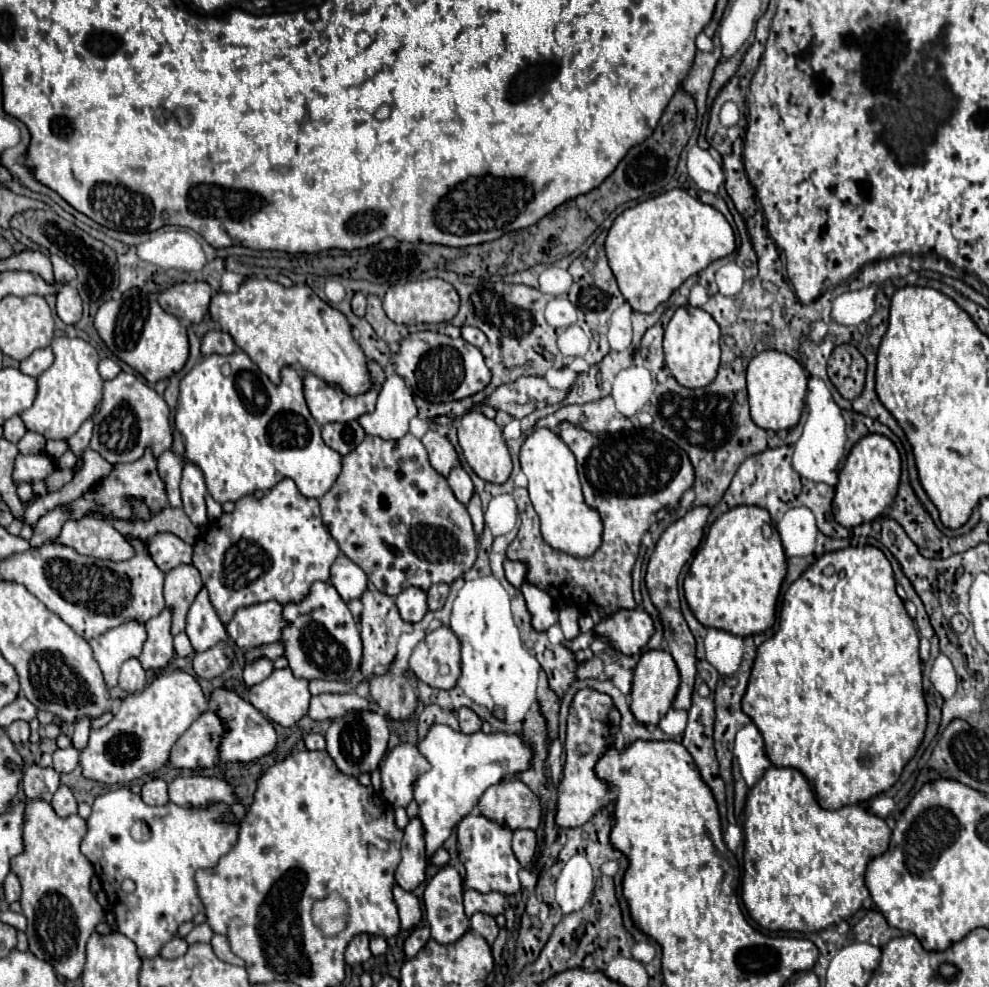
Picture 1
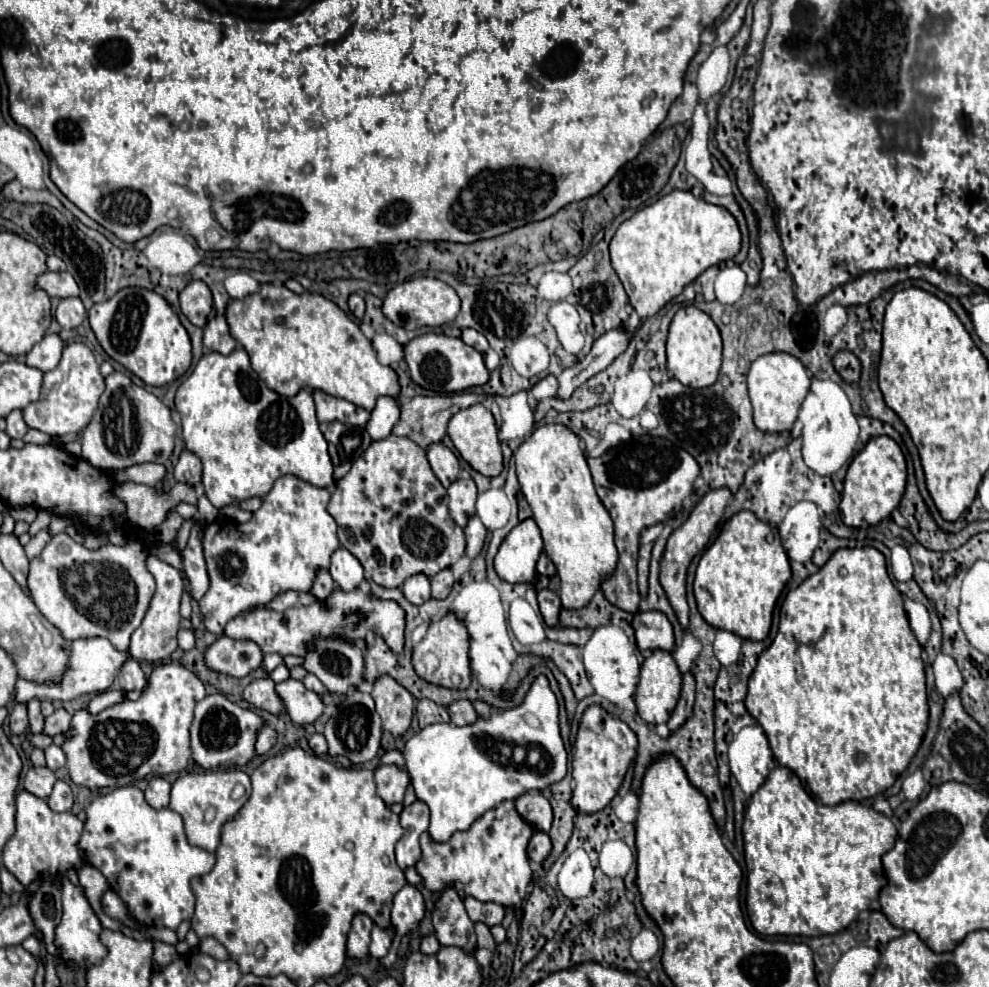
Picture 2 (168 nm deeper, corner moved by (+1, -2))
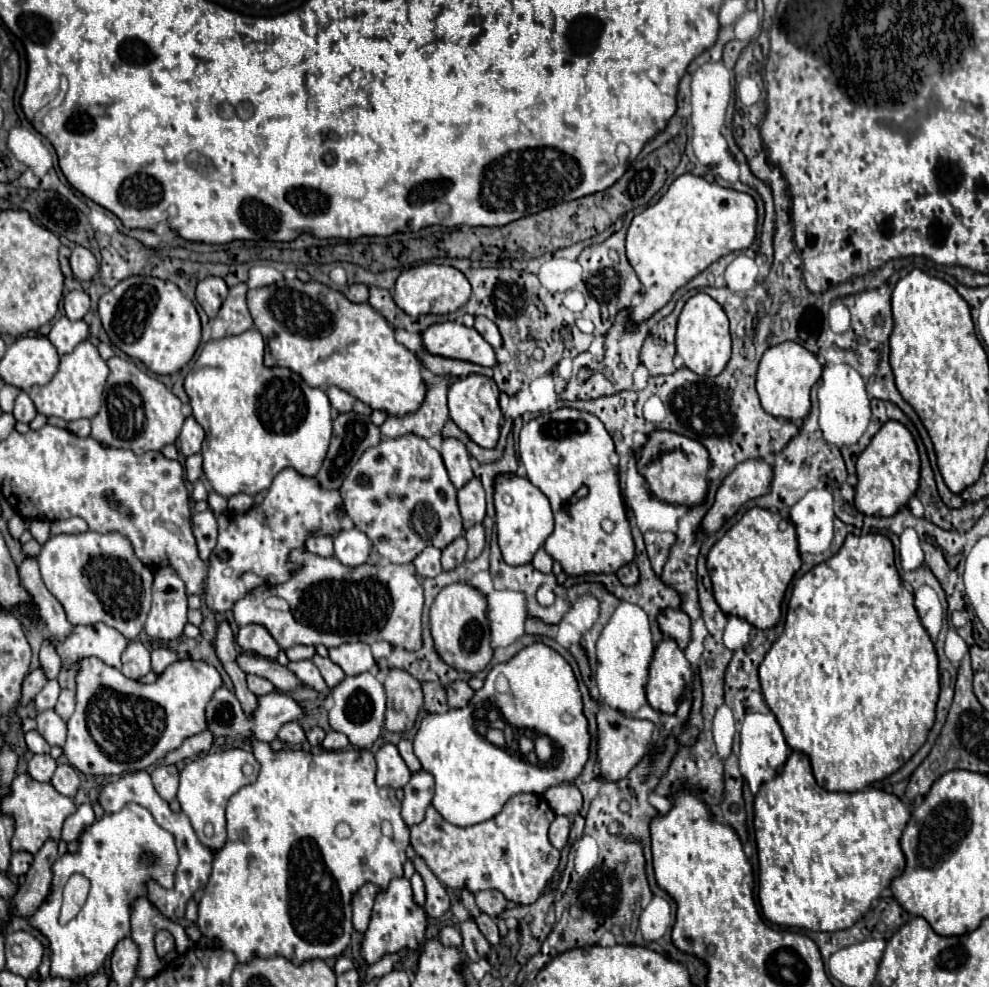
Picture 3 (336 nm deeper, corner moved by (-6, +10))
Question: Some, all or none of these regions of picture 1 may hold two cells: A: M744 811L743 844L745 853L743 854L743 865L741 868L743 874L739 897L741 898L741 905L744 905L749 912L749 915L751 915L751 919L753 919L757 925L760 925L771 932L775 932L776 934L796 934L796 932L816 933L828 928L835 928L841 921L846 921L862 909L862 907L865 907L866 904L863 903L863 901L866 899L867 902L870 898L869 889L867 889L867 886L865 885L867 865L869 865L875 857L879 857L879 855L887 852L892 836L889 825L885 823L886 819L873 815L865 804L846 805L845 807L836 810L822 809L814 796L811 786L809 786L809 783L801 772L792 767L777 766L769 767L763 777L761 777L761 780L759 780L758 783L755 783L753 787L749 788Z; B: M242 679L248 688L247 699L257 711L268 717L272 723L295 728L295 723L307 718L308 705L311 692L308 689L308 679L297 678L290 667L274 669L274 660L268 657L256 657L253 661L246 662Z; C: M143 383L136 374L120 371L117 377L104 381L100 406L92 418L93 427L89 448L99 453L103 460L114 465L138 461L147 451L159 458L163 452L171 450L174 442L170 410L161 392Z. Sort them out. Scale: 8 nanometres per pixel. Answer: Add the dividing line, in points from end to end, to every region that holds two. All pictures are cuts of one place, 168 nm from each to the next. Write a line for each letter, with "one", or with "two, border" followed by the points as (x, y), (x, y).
A: one
B: two, border (274, 669), (261, 681), (252, 684), (248, 688)
C: one

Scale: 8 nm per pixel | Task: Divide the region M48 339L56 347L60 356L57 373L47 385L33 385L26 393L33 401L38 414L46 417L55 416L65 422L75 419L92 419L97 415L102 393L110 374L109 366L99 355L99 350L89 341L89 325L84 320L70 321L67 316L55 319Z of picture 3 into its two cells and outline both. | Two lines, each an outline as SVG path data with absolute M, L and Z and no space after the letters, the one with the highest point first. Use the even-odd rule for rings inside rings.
M63 316L53 322L53 328L47 333L47 337L56 347L59 356L73 352L79 343L87 341L91 335L89 325L82 319L70 321L67 316Z
M87 340L79 343L73 352L60 356L58 371L47 385L33 385L26 393L33 401L38 414L60 417L65 422L82 418L92 419L99 411L109 374L109 366L99 355L99 350Z

